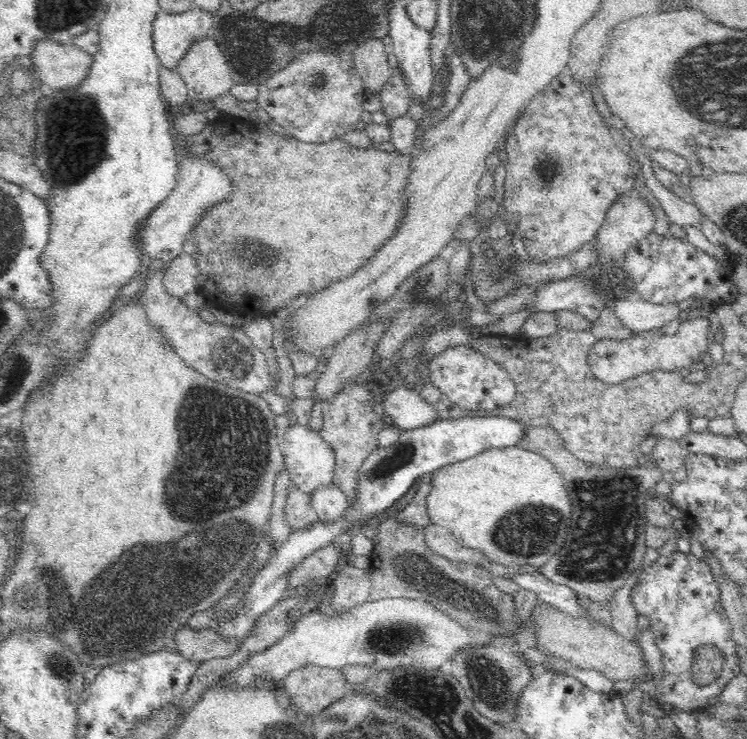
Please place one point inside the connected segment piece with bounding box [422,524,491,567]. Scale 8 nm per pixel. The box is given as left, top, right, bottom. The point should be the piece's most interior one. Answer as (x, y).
(439, 539)

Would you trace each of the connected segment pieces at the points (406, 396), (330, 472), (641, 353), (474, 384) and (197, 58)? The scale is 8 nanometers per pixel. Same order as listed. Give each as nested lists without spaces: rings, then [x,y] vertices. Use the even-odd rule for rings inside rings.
[[[405,379],[401,385],[393,387],[391,392],[384,394],[382,406],[384,406],[384,414],[393,420],[395,426],[399,429],[404,428],[407,431],[414,428],[422,428],[439,419],[438,411],[432,408],[432,405],[426,403],[426,400],[422,399],[419,390],[412,390],[411,384]]]
[[[295,425],[288,427],[285,435],[278,438],[282,444],[281,451],[285,456],[285,467],[289,471],[289,477],[308,494],[312,494],[318,488],[333,483],[335,473],[334,449],[320,437],[320,433],[307,425]]]
[[[694,313],[694,315],[684,324],[681,331],[672,335],[665,335],[661,330],[650,330],[650,332],[635,333],[632,338],[626,340],[610,340],[602,339],[592,348],[590,356],[588,356],[588,365],[592,368],[594,376],[606,384],[620,384],[626,379],[636,378],[642,374],[647,374],[656,370],[680,373],[683,368],[690,368],[701,361],[702,354],[708,351],[710,341],[707,338],[710,331],[710,323],[712,318],[706,317],[704,314]]]
[[[471,344],[450,346],[444,353],[436,354],[428,360],[429,384],[437,386],[450,403],[465,411],[496,410],[510,405],[516,398],[516,386],[513,378],[504,368],[484,357]]]
[[[213,38],[196,40],[178,63],[177,73],[186,83],[191,100],[210,103],[235,83],[234,73]]]

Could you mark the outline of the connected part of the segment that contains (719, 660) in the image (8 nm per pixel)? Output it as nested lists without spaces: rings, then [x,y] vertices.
[[[712,644],[700,646],[694,652],[692,673],[698,685],[709,685],[724,672],[725,655],[722,650],[717,650]]]

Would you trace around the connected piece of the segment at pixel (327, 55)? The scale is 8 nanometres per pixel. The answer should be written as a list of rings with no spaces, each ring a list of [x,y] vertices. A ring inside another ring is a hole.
[[[351,48],[302,52],[287,67],[258,85],[257,104],[284,128],[286,135],[302,142],[325,143],[347,137],[362,114],[365,84],[355,71]]]

